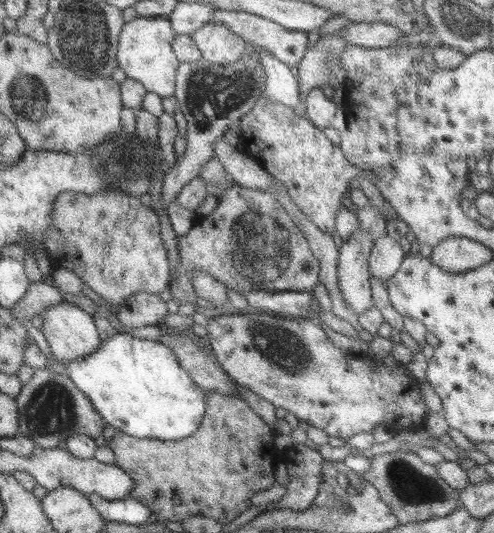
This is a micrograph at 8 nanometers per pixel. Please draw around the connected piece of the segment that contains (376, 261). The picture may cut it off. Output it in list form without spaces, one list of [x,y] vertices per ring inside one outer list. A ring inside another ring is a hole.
[[[381,236],[374,242],[369,256],[369,274],[386,283],[399,270],[405,257],[398,237]]]

